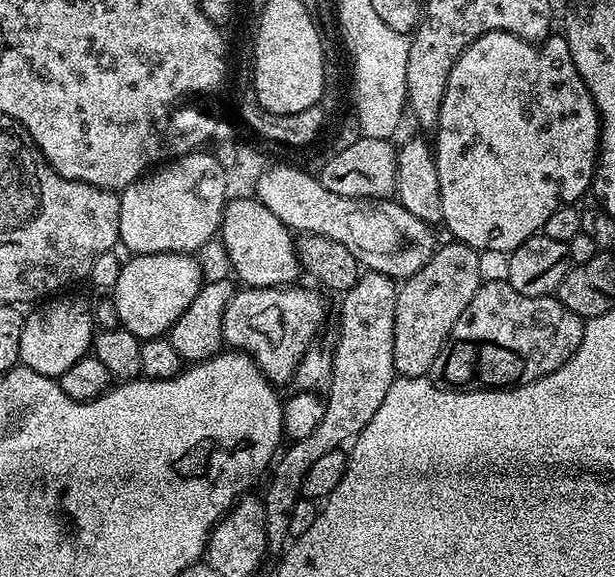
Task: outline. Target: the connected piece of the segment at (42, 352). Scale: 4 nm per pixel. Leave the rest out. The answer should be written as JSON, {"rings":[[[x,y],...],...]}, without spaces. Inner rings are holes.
{"rings":[[[59,295],[26,314],[21,331],[20,362],[46,377],[59,378],[77,359],[88,356],[97,332],[93,305],[79,297]],[[35,309],[35,310],[34,310]]]}

